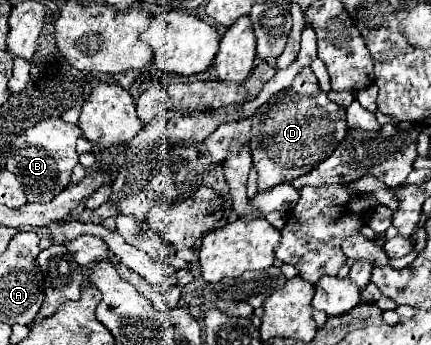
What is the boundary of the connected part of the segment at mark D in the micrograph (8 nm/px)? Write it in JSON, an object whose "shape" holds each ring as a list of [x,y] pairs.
{"shape":[[[304,67],[296,75],[292,87],[272,95],[252,115],[250,153],[258,173],[258,191],[268,191],[274,185],[294,181],[312,171],[342,141],[346,129],[344,109],[326,97],[312,69]]]}

